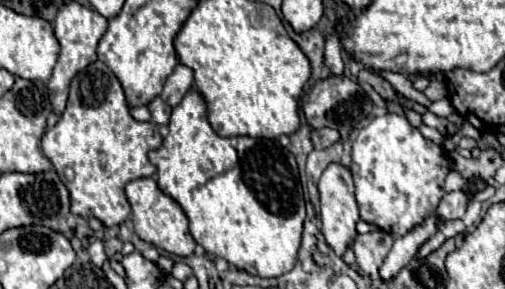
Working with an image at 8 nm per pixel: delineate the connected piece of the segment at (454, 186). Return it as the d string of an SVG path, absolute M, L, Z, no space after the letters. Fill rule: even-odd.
M450 171L445 178L443 189L446 193L463 190L466 194L470 194L470 188L465 183L463 177L460 173L456 173L456 171Z

